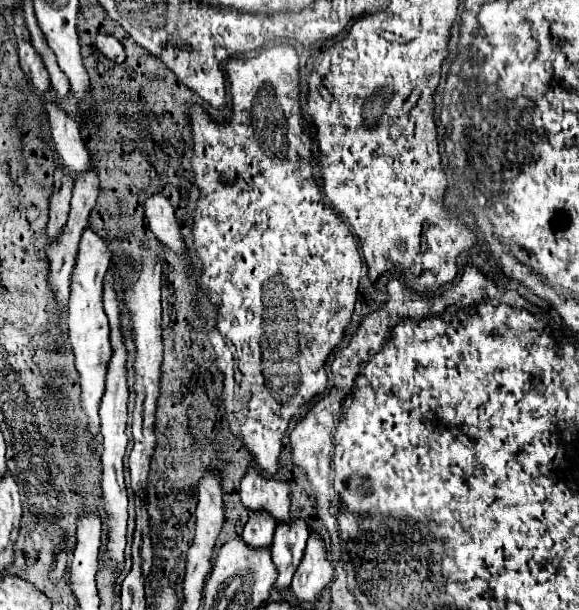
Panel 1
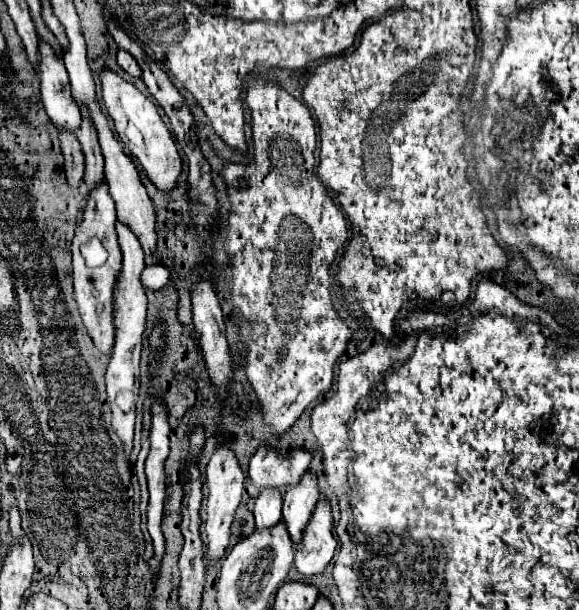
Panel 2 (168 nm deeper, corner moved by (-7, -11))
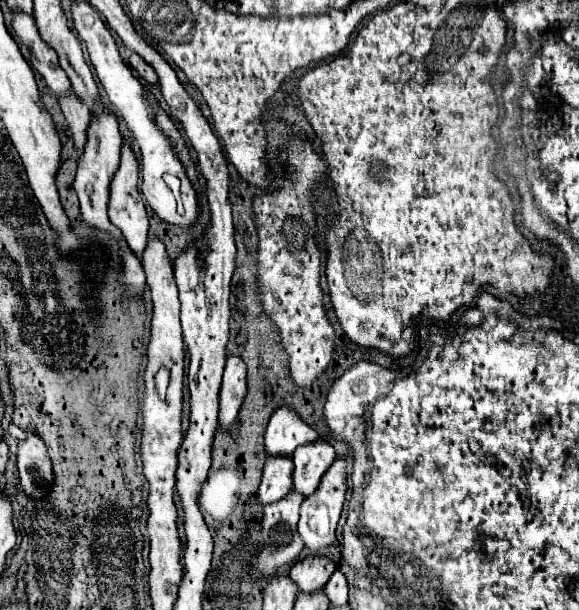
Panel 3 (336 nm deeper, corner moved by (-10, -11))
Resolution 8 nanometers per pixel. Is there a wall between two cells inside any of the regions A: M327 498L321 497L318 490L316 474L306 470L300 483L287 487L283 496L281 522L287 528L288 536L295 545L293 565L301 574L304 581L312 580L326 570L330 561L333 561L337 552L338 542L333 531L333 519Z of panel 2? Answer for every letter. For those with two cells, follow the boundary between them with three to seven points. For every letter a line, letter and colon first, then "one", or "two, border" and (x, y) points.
A: two, border (321, 497), (315, 503), (309, 521), (296, 546)

